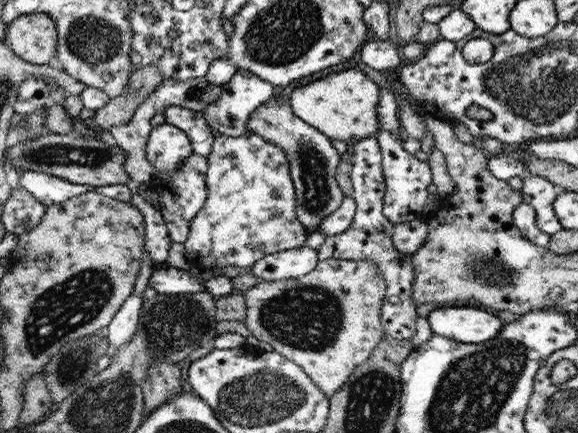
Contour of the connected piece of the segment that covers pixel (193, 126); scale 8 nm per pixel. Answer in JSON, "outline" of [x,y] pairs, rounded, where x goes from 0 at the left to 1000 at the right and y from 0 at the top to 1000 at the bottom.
{"outline":[[[304,242],[284,252],[279,261],[285,284],[308,293],[325,312],[336,353],[356,365],[363,353],[370,316],[362,279],[349,259],[325,254]]]}

